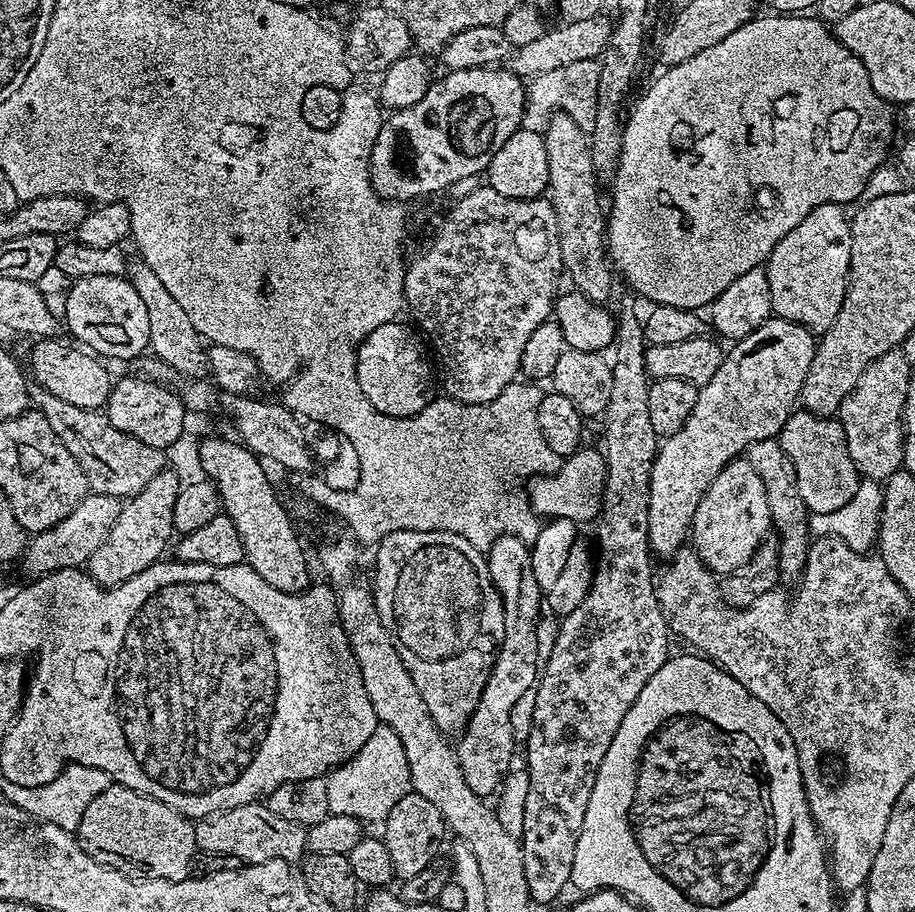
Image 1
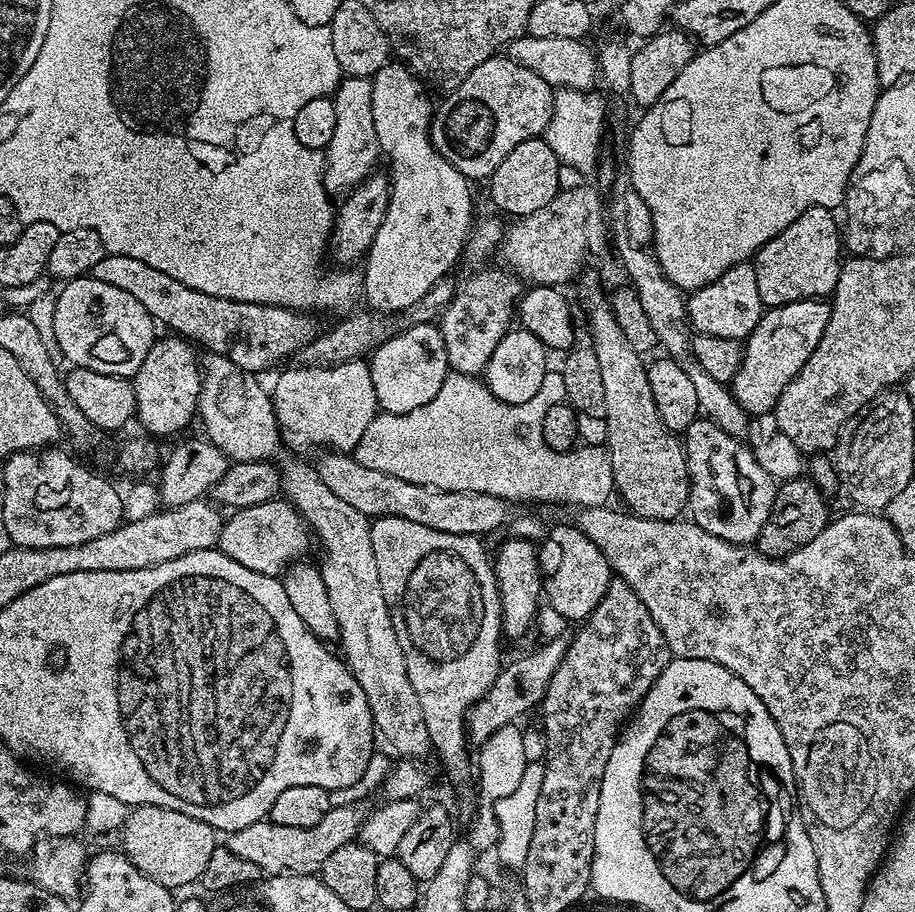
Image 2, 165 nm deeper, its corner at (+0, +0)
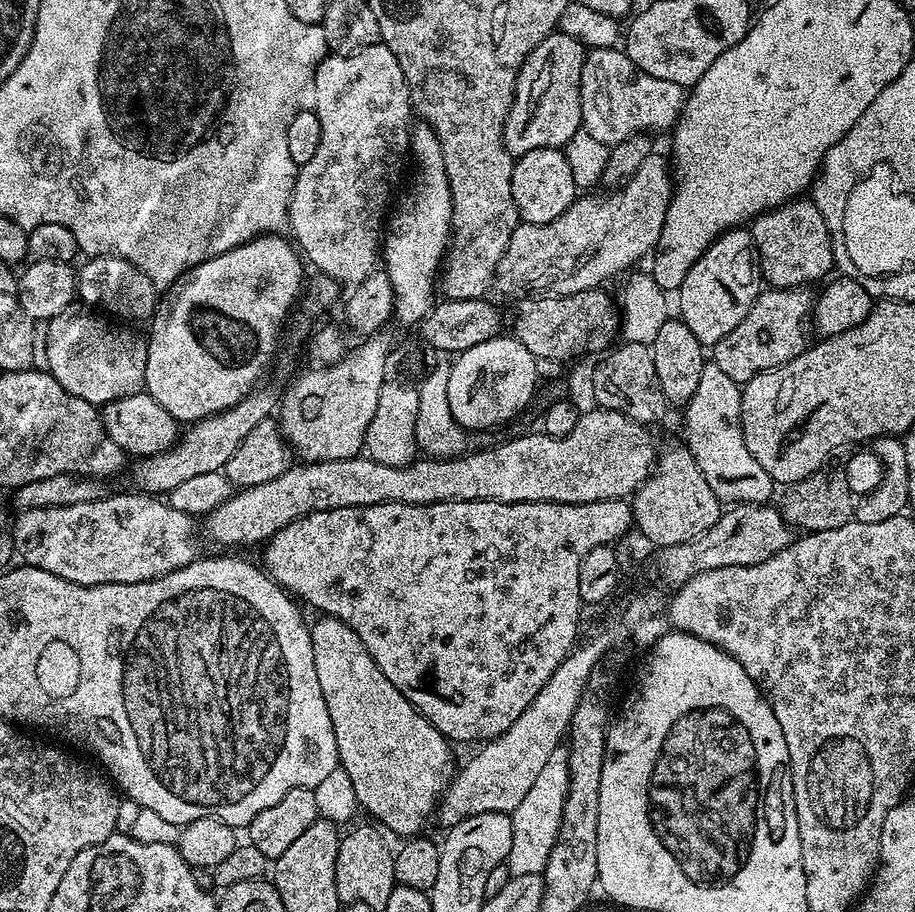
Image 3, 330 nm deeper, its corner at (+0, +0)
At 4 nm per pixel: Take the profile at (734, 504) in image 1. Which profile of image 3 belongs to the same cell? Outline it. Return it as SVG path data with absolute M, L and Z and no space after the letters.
M708 362L702 370L698 390L694 390L694 398L690 398L683 409L683 443L698 462L698 470L702 470L706 482L710 482L710 490L728 506L766 504L773 499L774 481L746 448L740 421L741 391L741 385L736 384L734 378L729 378L715 362Z

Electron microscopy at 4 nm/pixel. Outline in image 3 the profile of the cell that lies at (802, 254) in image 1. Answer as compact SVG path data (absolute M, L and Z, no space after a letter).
M797 198L789 200L787 204L781 204L778 208L768 209L767 212L751 221L750 231L760 257L760 275L765 285L773 288L812 286L815 280L823 281L829 275L827 272L833 271L832 239L828 233L826 218L822 218L818 206L812 203L811 199Z

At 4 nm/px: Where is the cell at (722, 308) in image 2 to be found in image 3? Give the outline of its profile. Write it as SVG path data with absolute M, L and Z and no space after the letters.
M747 227L730 228L721 231L720 236L690 266L686 278L682 278L682 286L678 289L680 296L679 319L698 338L701 346L714 346L726 334L750 314L750 306L760 296L762 277L760 275L760 257L756 251L756 243Z

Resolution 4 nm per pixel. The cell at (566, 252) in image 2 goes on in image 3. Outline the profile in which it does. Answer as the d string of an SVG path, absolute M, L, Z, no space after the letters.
M659 154L648 156L646 162L638 166L632 178L623 181L615 190L609 191L612 192L609 196L577 195L576 201L561 216L554 218L554 222L517 224L496 267L495 287L500 287L506 295L516 296L515 298L569 296L582 290L600 288L611 276L624 271L627 273L632 268L631 264L638 263L644 255L647 257L660 241L674 187L674 176L670 171L669 161L665 157L664 160Z

